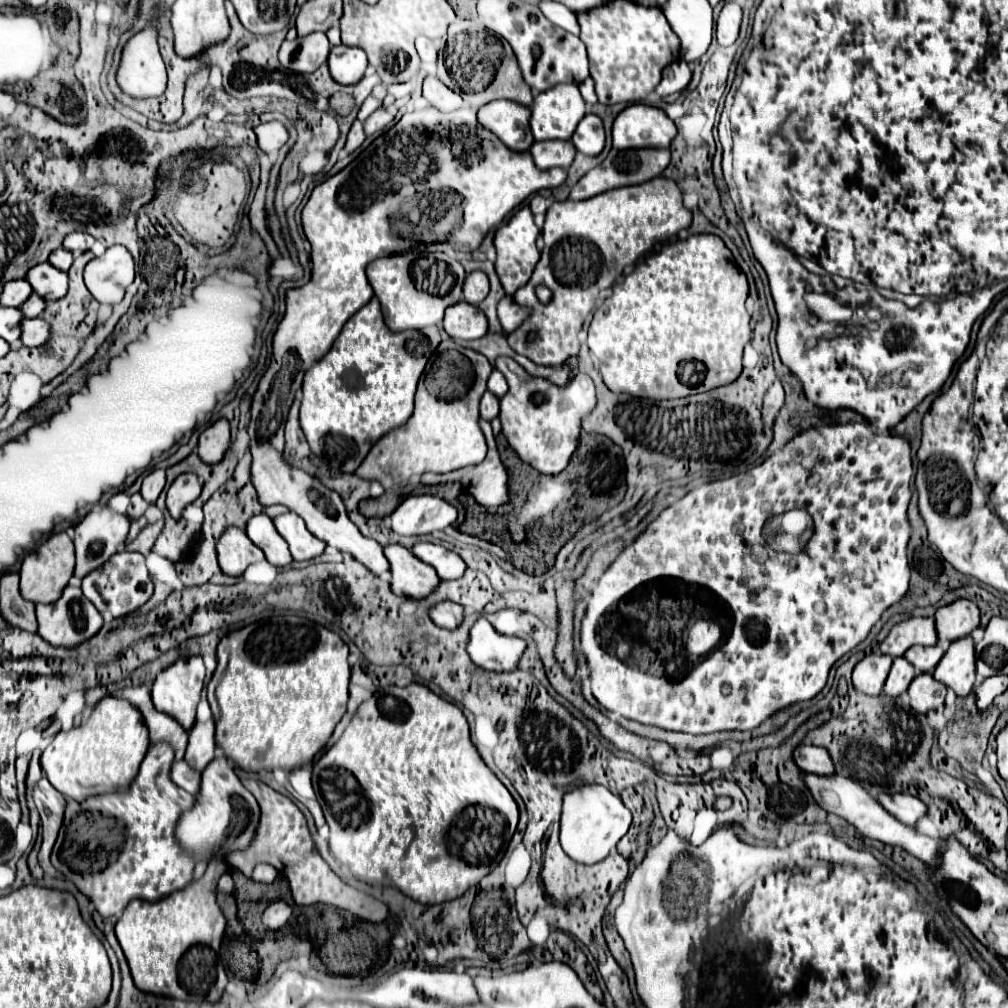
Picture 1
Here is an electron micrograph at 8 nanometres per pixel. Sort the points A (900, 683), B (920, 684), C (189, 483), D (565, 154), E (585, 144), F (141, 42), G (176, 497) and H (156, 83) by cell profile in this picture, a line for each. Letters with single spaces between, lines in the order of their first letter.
A
B
C G
D
E
F H

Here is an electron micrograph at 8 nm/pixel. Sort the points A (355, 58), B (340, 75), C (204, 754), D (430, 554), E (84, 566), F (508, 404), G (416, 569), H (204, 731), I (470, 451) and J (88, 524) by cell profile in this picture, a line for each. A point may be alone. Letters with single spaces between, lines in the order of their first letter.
A B
C H
D
E J
F
G
I

